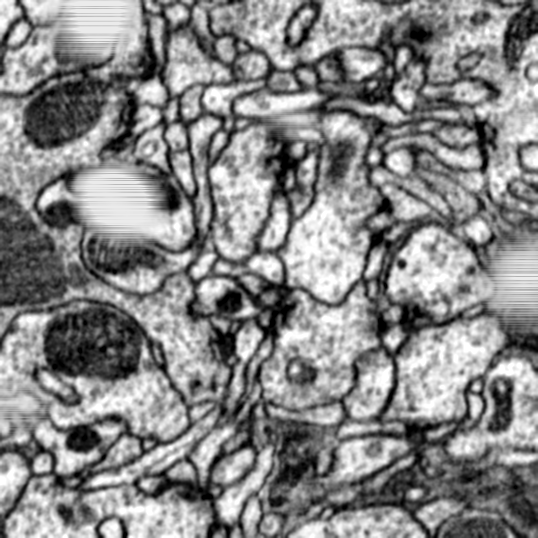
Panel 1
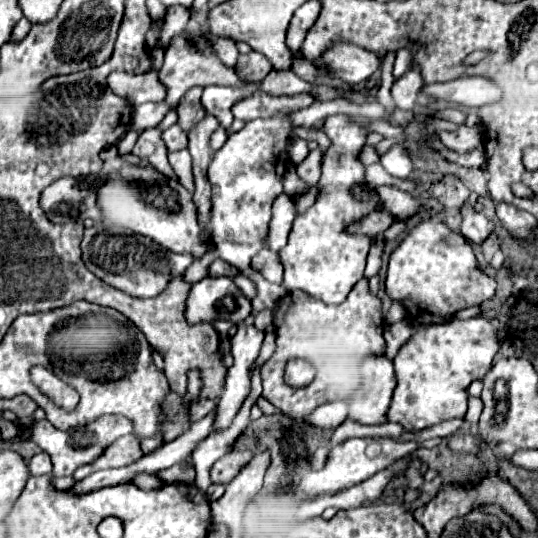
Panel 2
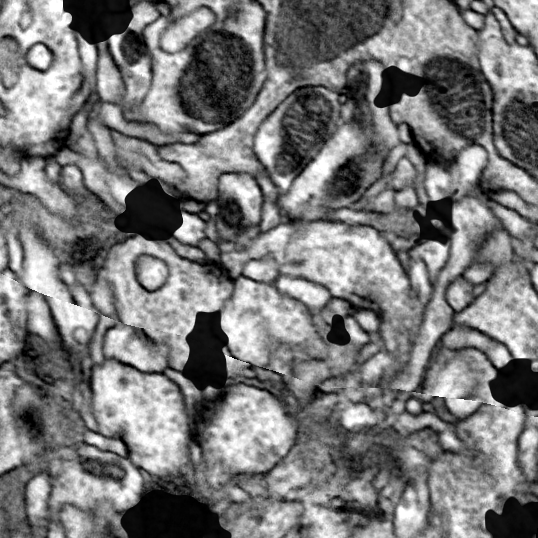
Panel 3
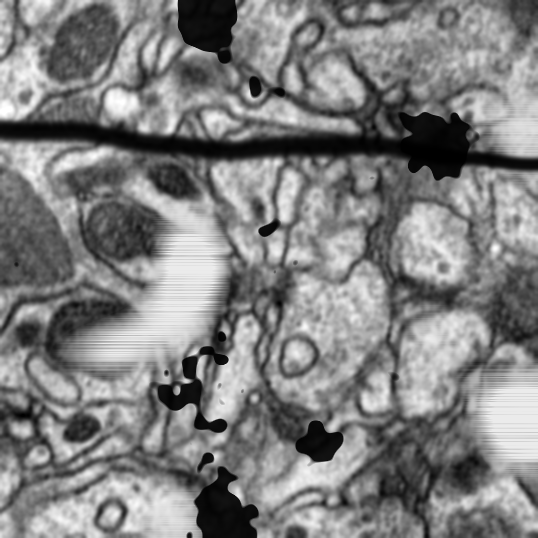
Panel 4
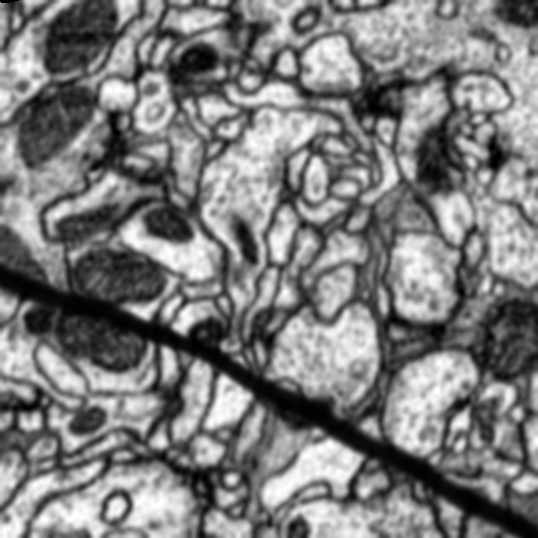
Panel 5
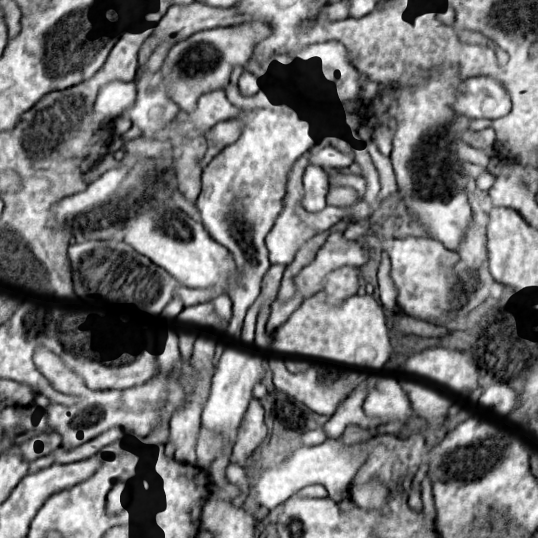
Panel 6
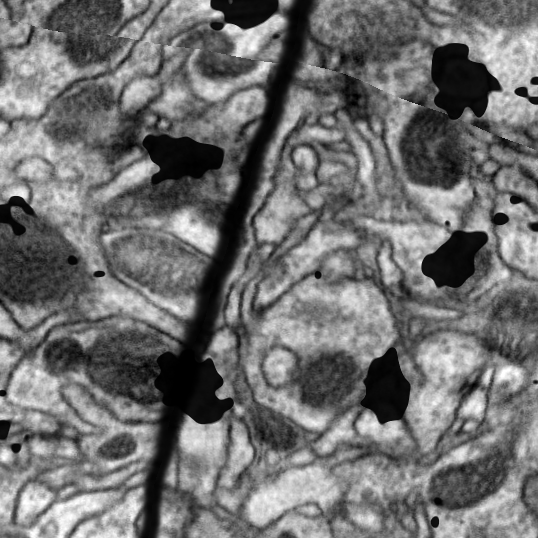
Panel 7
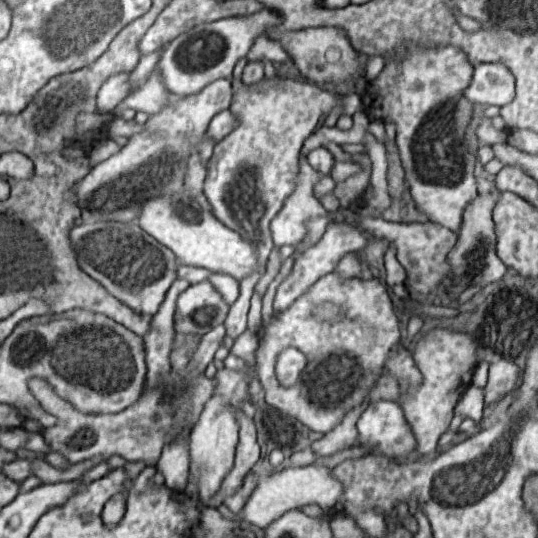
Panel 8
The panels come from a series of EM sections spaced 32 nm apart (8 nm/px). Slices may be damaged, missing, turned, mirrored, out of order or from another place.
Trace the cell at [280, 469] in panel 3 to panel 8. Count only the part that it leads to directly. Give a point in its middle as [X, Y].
[422, 91]

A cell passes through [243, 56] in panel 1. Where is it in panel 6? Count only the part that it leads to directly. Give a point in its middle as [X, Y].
[249, 84]

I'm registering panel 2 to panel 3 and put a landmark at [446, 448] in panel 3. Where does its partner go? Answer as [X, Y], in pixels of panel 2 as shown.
[407, 69]

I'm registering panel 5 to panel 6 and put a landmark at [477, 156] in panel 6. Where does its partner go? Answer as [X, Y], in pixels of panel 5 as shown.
[479, 149]

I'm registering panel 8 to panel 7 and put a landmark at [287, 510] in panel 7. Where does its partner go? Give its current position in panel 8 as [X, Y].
[288, 509]

